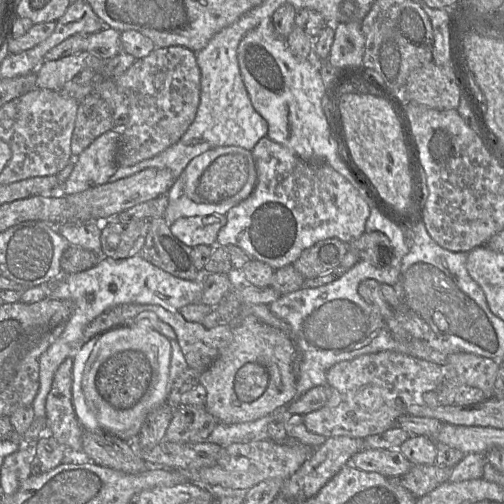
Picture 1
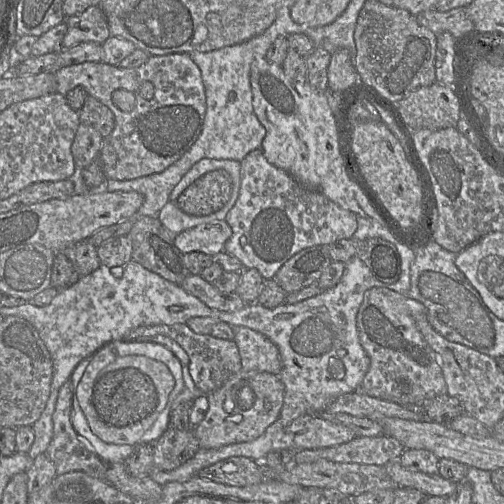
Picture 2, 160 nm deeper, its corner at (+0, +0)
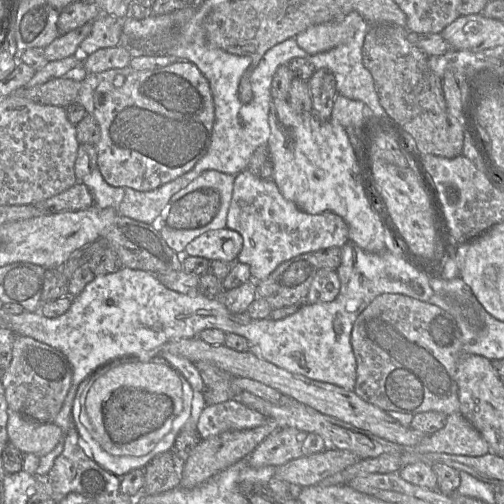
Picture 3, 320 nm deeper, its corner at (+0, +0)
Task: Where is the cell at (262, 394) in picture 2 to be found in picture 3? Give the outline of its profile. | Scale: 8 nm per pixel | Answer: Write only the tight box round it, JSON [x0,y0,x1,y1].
[180,418,279,489]

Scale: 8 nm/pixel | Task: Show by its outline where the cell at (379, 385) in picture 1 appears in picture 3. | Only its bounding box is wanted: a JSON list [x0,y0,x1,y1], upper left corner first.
[246,426,327,468]

